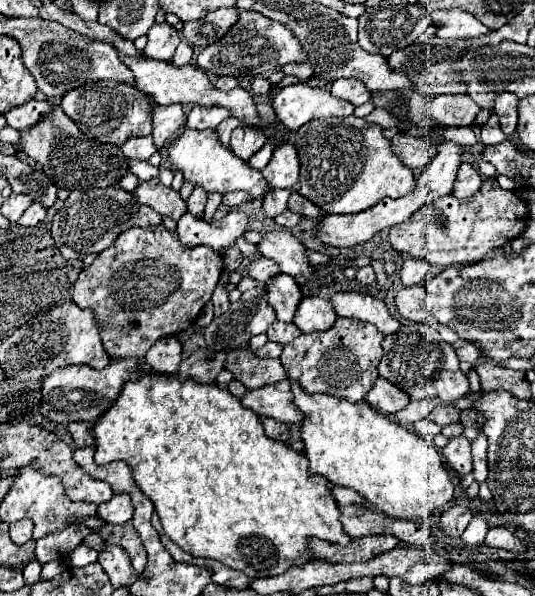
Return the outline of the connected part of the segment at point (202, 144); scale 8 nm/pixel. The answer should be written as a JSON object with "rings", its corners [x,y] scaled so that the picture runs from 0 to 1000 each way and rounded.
{"rings":[[[344,216],[329,233],[314,237],[303,247],[303,257],[310,257],[310,263],[318,267],[321,284],[344,294],[344,304],[359,307],[363,314],[378,314],[385,324],[407,320],[422,327],[434,320],[464,320],[467,337],[490,337],[493,327],[501,327],[505,320],[497,300],[482,284],[467,280],[456,267],[441,263],[426,247],[415,243],[404,216],[381,216],[381,220]]]}

